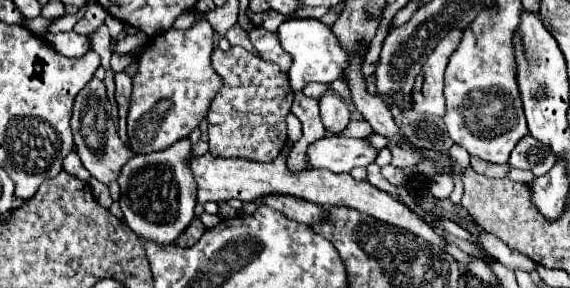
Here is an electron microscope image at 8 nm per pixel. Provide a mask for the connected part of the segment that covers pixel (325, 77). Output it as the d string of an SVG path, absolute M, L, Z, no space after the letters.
M288 19L278 27L278 37L280 37L280 43L282 43L284 51L288 51L294 59L292 67L288 71L290 87L294 91L302 91L302 87L308 81L332 83L336 79L344 79L344 71L350 67L350 63L360 59L370 47L368 41L362 41L352 51L344 49L342 43L338 43L338 37L334 35L332 27L324 25L318 19Z

